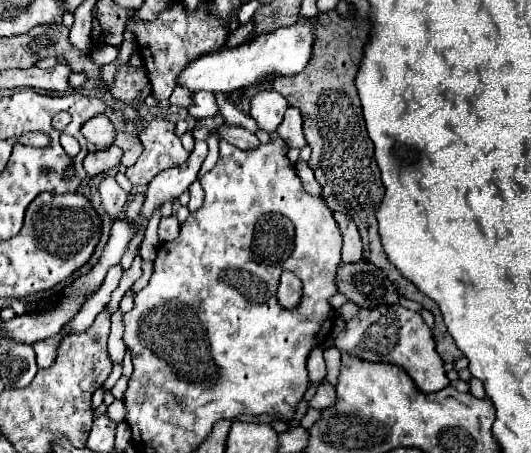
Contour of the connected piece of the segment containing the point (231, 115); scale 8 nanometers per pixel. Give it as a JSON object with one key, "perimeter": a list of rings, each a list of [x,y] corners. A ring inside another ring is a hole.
{"perimeter":[[[215,93],[215,97],[217,100],[218,113],[224,117],[224,124],[227,124],[227,126],[243,126],[250,132],[256,133],[257,123],[251,116],[244,114],[231,104],[225,94]]]}

